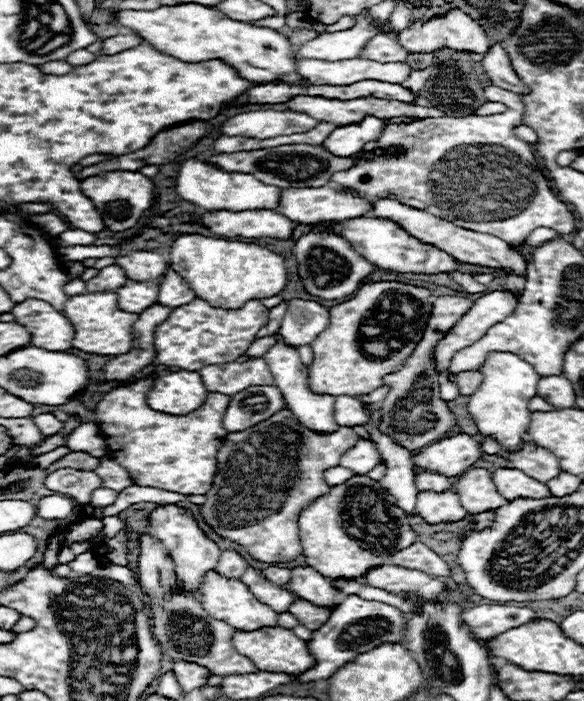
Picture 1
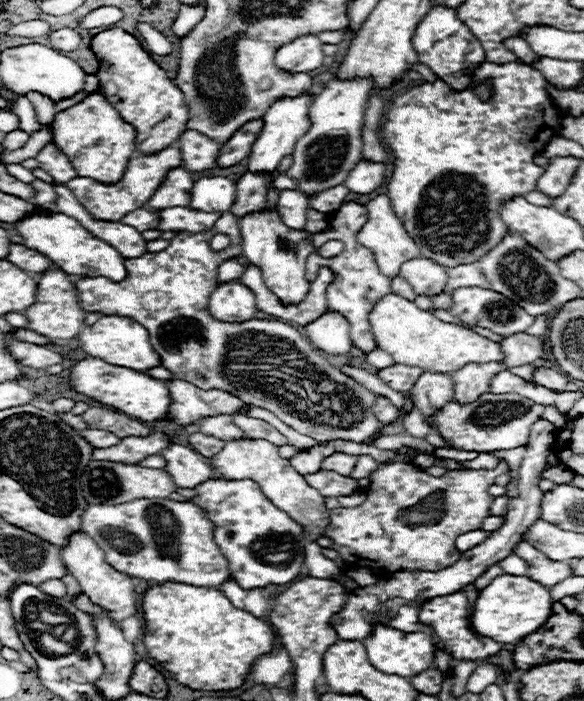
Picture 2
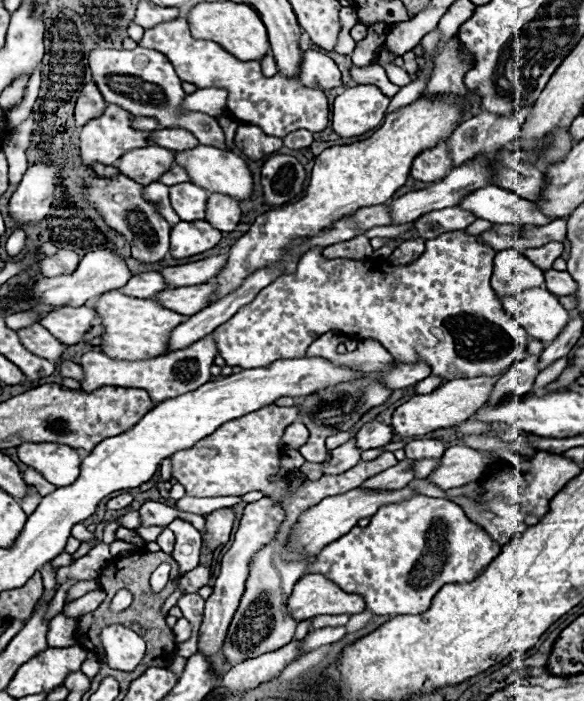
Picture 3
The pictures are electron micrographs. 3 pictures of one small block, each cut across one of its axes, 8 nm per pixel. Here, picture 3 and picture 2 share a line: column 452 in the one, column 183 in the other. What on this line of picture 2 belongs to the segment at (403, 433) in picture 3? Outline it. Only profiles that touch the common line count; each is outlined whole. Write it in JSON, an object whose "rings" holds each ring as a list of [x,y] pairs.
{"rings":[[[180,378],[166,380],[166,386],[172,394],[170,418],[180,426],[194,424],[202,416],[236,414],[236,410],[244,406],[242,400],[238,400],[236,396],[230,396],[228,392],[202,390]]]}

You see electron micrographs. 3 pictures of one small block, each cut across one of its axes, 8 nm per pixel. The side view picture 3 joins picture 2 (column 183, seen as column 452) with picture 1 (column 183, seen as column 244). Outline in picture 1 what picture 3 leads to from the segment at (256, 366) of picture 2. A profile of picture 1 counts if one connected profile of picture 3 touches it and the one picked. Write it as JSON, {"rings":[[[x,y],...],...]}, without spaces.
{"rings":[[[194,298],[190,304],[178,306],[170,316],[154,330],[154,364],[200,370],[206,364],[222,364],[246,354],[248,346],[256,340],[260,328],[268,324],[268,308],[260,300],[248,300],[242,308],[224,310],[214,308],[202,298]]]}

